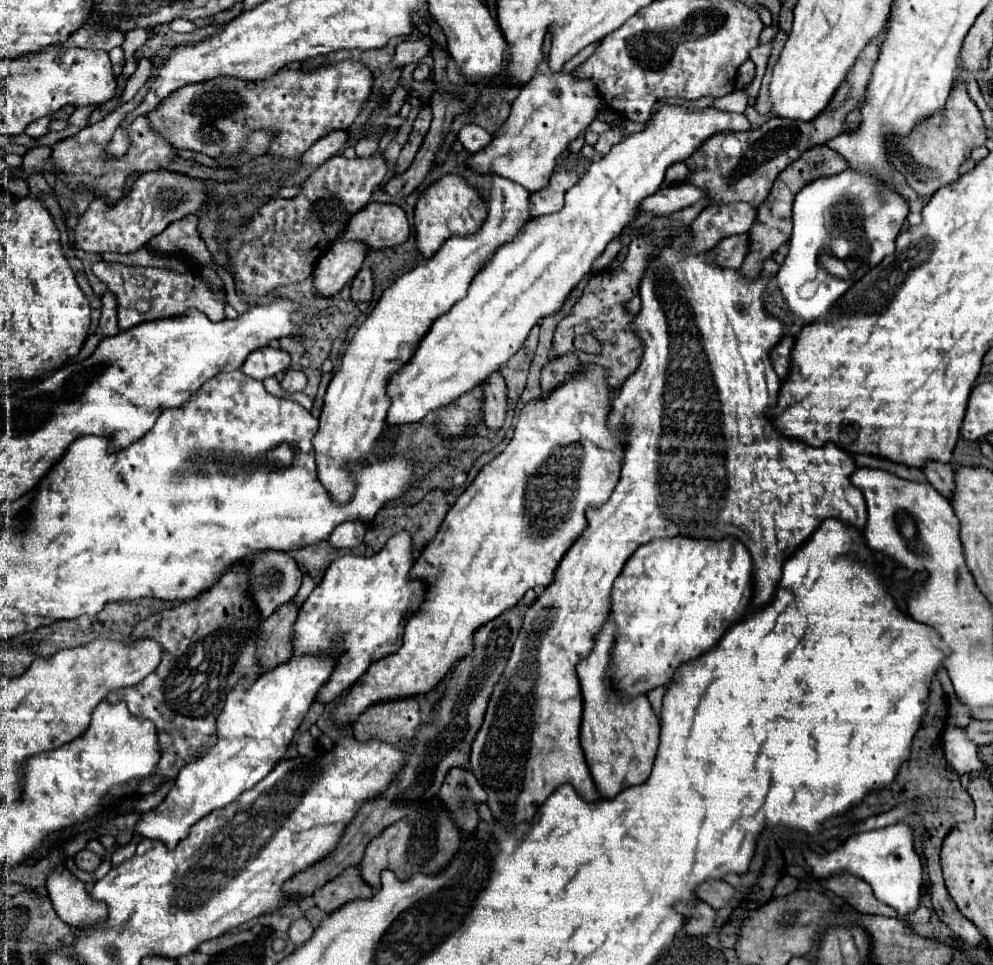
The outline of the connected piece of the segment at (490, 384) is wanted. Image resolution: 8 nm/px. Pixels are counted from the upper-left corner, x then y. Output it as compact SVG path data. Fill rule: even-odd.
M494 371L486 381L484 389L484 423L490 431L500 433L504 429L504 419L506 419L506 383L500 371Z

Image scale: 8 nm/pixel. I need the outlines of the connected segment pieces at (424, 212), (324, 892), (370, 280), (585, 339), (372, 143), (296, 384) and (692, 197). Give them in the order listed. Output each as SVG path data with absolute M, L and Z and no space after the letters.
M446 175L438 183L430 185L424 195L420 197L414 213L414 227L416 227L416 247L422 253L422 257L432 257L436 249L442 247L442 243L450 237L464 237L470 233L476 233L482 227L482 221L486 219L486 203L480 199L480 195L468 185L468 181L462 175Z
M350 867L346 873L318 889L314 893L314 903L330 915L354 899L370 899L372 895L374 889L362 881L358 867Z
M362 267L360 273L352 279L352 301L370 301L374 289L374 275L370 267Z
M590 335L576 337L576 339L574 339L574 347L580 349L580 351L584 351L584 353L592 353L592 355L598 355L598 349L600 349L598 339L594 339L594 337L590 337Z
M378 134L370 138L360 139L355 145L357 157L365 158L372 155L378 149L380 137Z
M286 371L286 377L280 381L280 387L286 393L298 393L306 387L306 375L302 371Z
M672 185L672 187L664 187L658 193L654 193L654 197L646 197L646 201L642 201L642 213L654 213L658 215L670 215L676 213L700 199L706 199L706 193L694 185Z

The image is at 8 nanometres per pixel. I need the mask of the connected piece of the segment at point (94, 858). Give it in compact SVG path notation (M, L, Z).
M84 849L84 851L76 853L74 863L76 863L76 867L78 867L78 869L88 871L88 873L94 873L94 871L98 869L98 865L100 865L100 857L98 857L96 853L92 853L92 851Z

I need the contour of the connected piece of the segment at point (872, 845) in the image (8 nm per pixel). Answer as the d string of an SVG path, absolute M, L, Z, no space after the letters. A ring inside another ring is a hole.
M904 823L852 835L844 845L824 855L805 848L802 849L802 854L816 877L828 877L838 871L850 871L856 877L864 879L874 889L874 895L882 903L894 907L900 913L900 917L918 907L922 885L922 863L914 851L912 829Z

